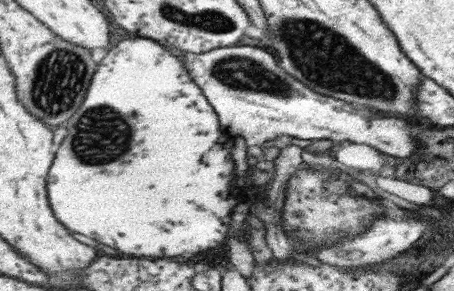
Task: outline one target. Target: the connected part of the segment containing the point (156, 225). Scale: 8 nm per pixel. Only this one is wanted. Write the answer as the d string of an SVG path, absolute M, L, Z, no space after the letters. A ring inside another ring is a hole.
M138 37L122 40L100 62L100 70L96 72L96 78L91 84L84 106L76 112L76 118L70 120L70 126L66 126L70 134L67 134L68 138L64 140L60 154L56 154L56 162L50 170L48 192L49 197L52 198L52 208L56 210L56 218L60 218L60 222L64 222L70 230L78 234L94 238L120 252L134 254L134 256L146 256L148 259L162 258L162 256L174 258L174 256L184 256L184 254L195 255L210 249L217 249L226 241L234 208L242 200L248 200L248 196L244 191L246 186L234 185L234 176L236 176L236 168L232 160L232 148L236 144L234 137L223 130L219 114L200 86L196 84L195 79L192 78L180 53L152 38Z

